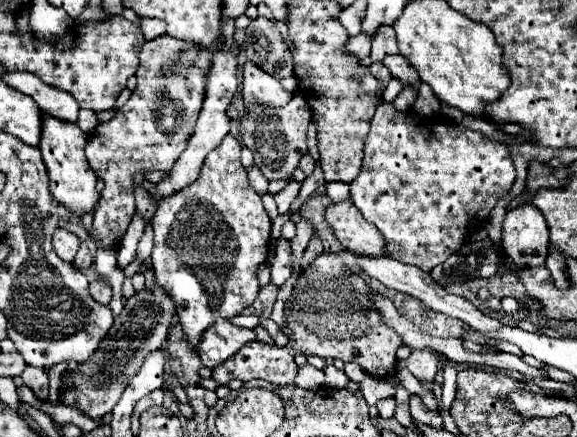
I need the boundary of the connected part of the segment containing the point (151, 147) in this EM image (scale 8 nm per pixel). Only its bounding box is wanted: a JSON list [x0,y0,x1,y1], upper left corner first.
[86,34,214,246]

